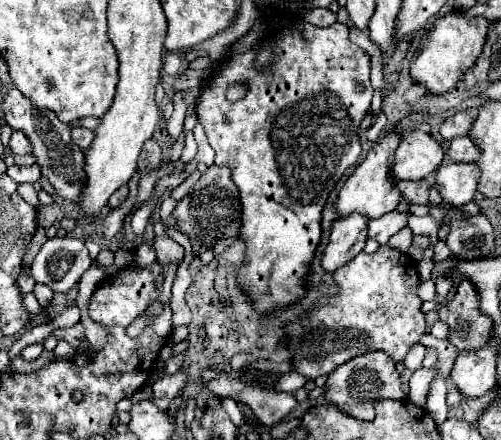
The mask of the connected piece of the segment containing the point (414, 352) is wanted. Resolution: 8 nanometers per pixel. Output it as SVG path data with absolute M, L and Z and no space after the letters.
M415 344L415 346L409 350L407 358L405 358L405 366L411 368L411 370L419 370L423 356L425 356L425 346L423 346L423 344Z

